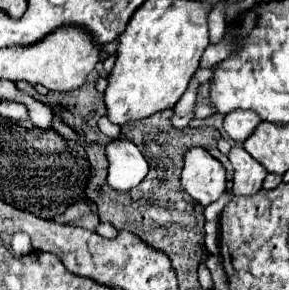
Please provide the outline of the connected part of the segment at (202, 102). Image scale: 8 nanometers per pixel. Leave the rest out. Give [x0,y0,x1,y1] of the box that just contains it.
[194,84,214,118]

